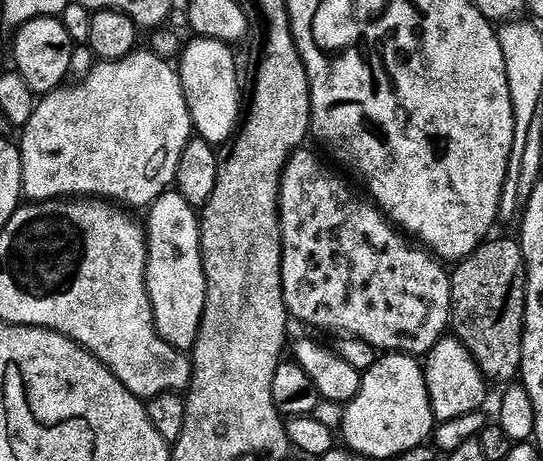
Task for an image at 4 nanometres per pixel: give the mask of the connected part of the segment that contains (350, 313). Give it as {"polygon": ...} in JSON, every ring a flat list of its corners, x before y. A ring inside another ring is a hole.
{"polygon":[[300,147,288,156,287,164,283,166,279,182,279,204,277,206,277,229,281,234,281,284,283,286,283,303,292,318,304,321,315,329,324,329,327,333,340,333,343,337,356,337,375,349,383,349,387,353,405,353,408,355,426,355,431,348,445,336,451,320,451,277,442,269,440,262,426,248,412,243,392,222,383,216,382,212,370,200,358,197,347,190,347,185,335,173,330,173,319,162,315,153,310,153,307,147]]}

